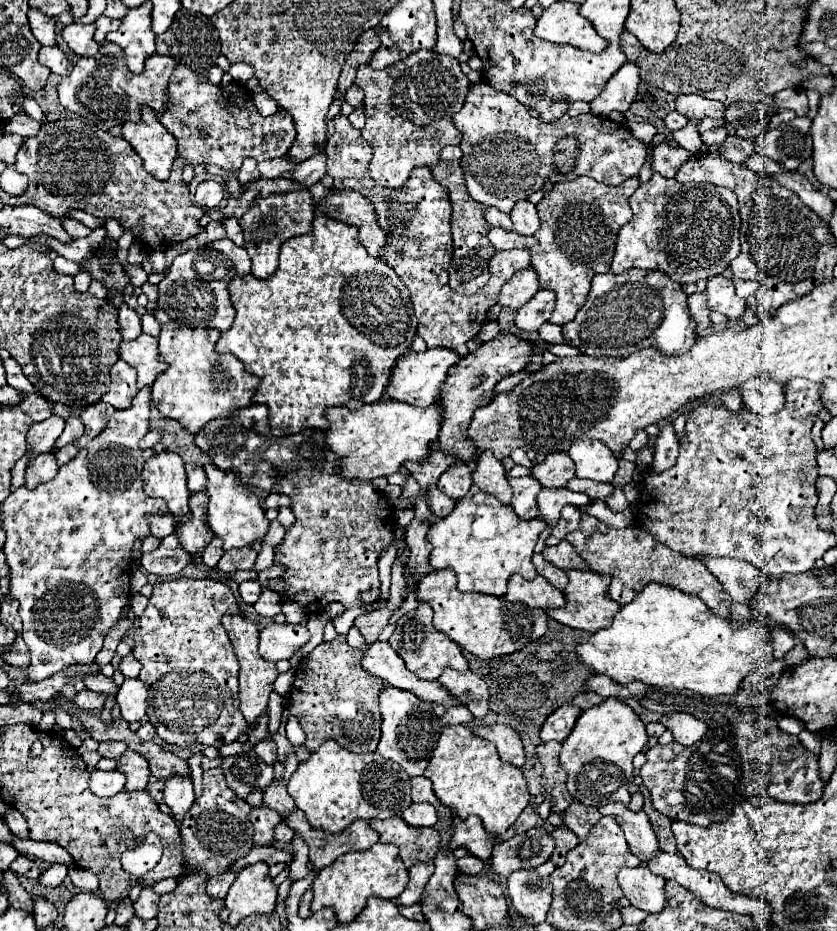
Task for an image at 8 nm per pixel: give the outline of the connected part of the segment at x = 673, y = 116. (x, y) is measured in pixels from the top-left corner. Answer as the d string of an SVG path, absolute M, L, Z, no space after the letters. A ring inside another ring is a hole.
M672 111L672 113L668 113L668 115L666 115L664 123L666 123L666 127L668 127L670 131L676 131L676 129L682 129L682 127L686 127L686 125L688 125L688 119L686 119L682 113L678 113L678 111Z

